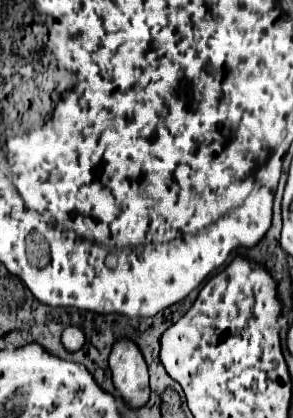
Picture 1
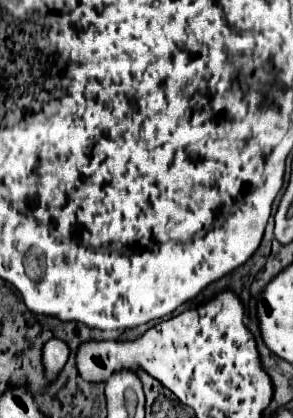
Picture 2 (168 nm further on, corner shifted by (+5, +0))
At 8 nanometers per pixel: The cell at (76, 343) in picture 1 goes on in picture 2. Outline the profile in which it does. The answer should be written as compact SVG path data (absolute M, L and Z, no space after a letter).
M51 338L45 346L43 346L43 364L47 370L49 378L55 378L57 372L65 366L69 358L69 346L65 340L61 338Z

